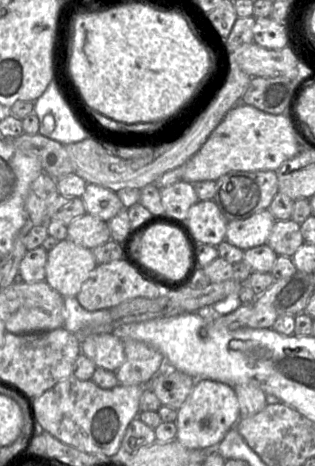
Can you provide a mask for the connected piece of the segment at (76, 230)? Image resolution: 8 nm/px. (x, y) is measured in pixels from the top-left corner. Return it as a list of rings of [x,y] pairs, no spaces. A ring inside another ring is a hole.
[[[85,213],[67,225],[68,239],[88,249],[96,248],[111,239],[107,222]]]

